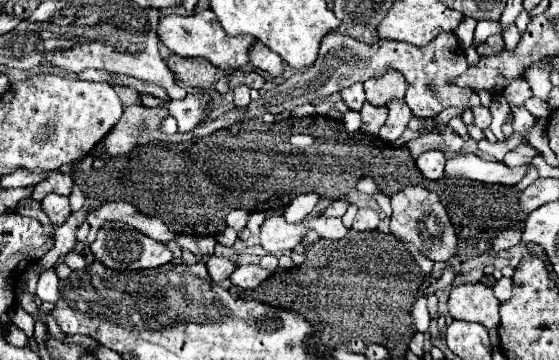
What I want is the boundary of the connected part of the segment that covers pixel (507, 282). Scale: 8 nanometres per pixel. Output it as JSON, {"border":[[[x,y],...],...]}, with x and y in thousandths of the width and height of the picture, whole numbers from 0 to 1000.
{"border":[[[894,772],[884,794],[884,817],[894,839],[905,839],[909,828],[916,828],[916,778],[912,772]]]}

